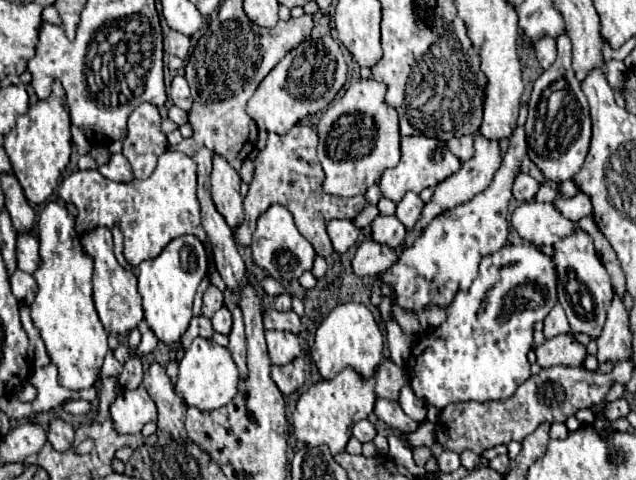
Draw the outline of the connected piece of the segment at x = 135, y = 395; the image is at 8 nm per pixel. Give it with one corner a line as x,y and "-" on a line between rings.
140,385
134,391
122,391
110,407
116,433
140,433
142,427
156,419
156,405

